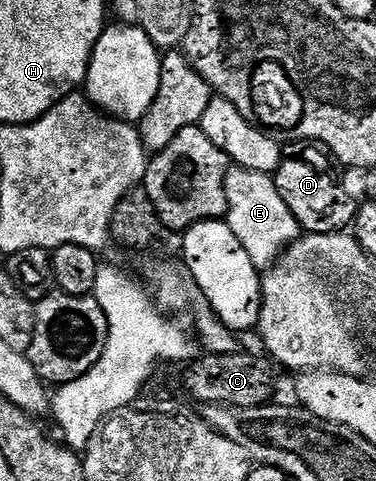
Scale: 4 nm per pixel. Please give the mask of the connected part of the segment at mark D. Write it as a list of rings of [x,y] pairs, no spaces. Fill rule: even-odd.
[[[290,142],[283,147],[280,166],[275,179],[286,208],[298,220],[301,231],[309,234],[339,234],[356,221],[357,207],[340,179],[341,171],[328,149],[320,142]]]

